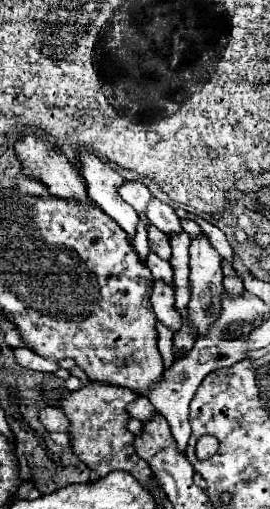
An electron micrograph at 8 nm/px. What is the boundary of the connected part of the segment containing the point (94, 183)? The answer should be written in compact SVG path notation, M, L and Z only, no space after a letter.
M83 151L79 159L81 159L81 175L87 181L87 193L91 201L97 207L101 207L127 233L129 243L133 243L139 215L117 193L117 189L125 183L125 179L93 153Z

